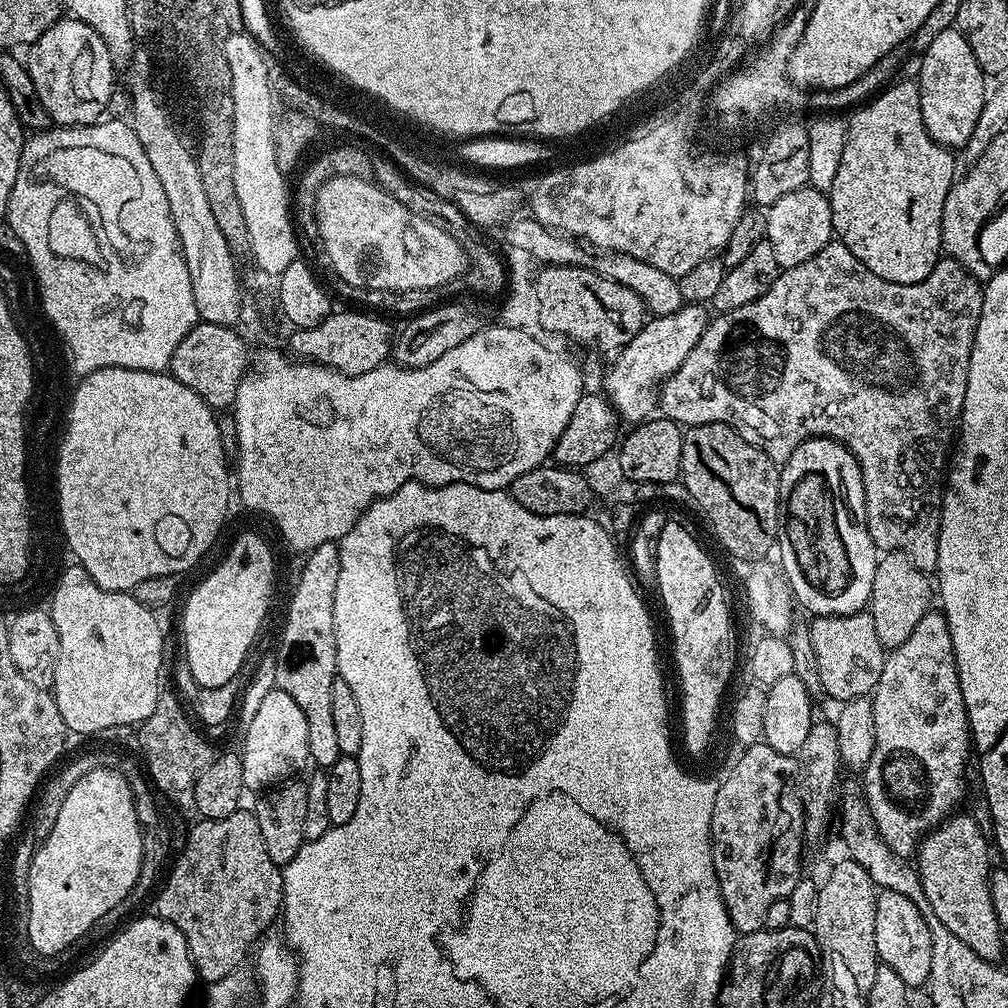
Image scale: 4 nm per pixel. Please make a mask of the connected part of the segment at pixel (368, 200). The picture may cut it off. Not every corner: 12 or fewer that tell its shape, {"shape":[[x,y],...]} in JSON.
{"shape":[[332,177],[318,244],[343,283],[440,288],[464,247],[380,185]]}

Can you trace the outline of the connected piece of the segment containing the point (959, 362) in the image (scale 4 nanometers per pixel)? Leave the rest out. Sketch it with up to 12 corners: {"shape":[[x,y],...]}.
{"shape":[[828,244],[660,385],[778,466],[860,463],[881,553],[938,566],[984,289]]}

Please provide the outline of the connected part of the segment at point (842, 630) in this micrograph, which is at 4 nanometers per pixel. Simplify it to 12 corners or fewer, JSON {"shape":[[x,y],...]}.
{"shape":[[871,611],[807,625],[823,695],[875,692],[886,649]]}

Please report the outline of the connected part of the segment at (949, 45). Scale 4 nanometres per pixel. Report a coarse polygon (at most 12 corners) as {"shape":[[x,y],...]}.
{"shape":[[955,26],[919,57],[922,122],[959,150],[986,77]]}

